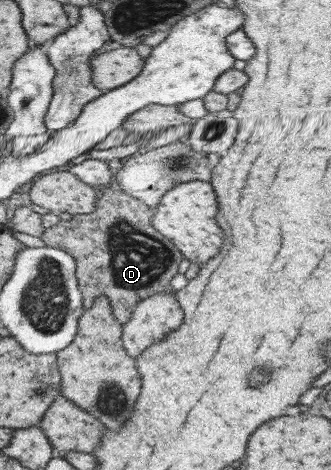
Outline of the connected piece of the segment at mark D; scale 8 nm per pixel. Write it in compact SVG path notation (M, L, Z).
M105 186L97 189L93 211L72 215L70 220L44 228L43 242L49 248L67 252L74 260L83 309L89 308L97 296L105 296L115 312L115 320L123 325L139 300L159 292L173 294L169 280L177 272L181 253L151 226L152 213L153 208L140 200Z

